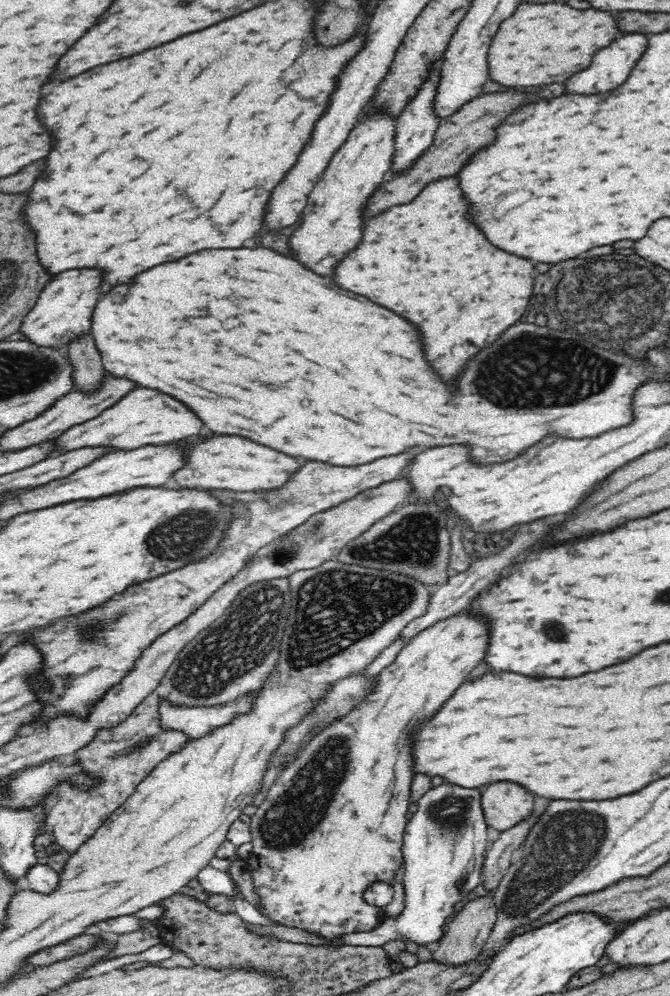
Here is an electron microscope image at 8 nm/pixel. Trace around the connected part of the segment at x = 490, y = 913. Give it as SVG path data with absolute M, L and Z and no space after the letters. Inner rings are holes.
M489 894L464 904L462 910L458 914L454 914L454 918L446 926L446 933L439 940L438 949L433 952L434 961L446 965L463 965L473 961L484 951L486 940L494 928L496 918L498 918L497 914L496 904L494 904L492 895Z

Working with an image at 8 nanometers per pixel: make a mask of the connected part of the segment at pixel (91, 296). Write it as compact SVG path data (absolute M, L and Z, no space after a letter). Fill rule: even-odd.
M66 270L58 274L39 295L32 310L26 314L20 332L38 346L65 349L70 342L91 333L92 312L102 292L98 270Z

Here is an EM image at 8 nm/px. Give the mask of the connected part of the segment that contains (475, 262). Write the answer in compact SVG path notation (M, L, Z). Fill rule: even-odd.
M458 178L432 182L414 202L394 206L378 218L368 220L362 244L356 250L350 250L334 270L336 284L394 310L418 326L426 360L450 388L454 388L456 378L462 374L462 368L472 354L478 354L482 348L496 342L500 334L522 318L532 294L532 262L492 246L482 232L468 222L466 212L468 206L458 190Z

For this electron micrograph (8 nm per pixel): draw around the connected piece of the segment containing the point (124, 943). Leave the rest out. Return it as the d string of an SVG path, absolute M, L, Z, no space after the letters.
M141 919L141 927L138 930L119 934L116 948L112 948L110 950L112 954L106 956L104 960L124 956L124 954L138 954L161 942L161 934L155 923L151 920Z

